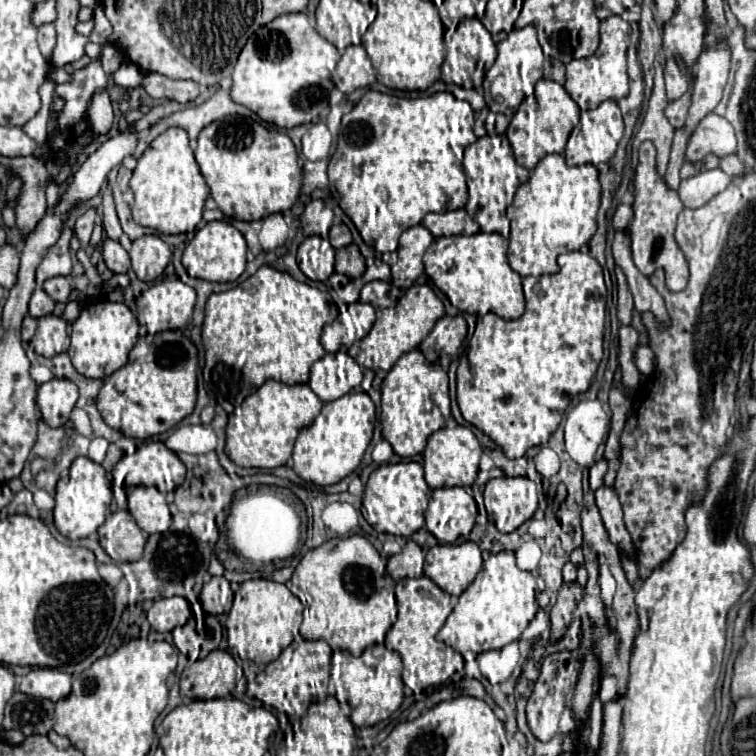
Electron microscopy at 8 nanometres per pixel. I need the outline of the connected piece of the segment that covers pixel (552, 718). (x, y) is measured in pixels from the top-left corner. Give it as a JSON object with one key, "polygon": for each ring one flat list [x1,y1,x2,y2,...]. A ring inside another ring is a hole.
{"polygon":[[560,651,560,653,552,653,544,659,542,663,542,671,540,671,540,677,534,685,534,691,528,699,528,707,526,707,526,717,528,717,528,725,532,729,532,733,540,739,540,741,550,741,556,731,558,731,558,721,560,721,560,715,564,711,564,705,566,705,566,697,568,693,572,691,572,687,576,685,576,677,578,677,578,671,576,671,576,659,572,657,570,651]]}

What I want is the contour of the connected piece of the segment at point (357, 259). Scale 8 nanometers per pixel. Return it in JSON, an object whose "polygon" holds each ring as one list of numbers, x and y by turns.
{"polygon":[[348,245,336,250,335,271,350,278,358,278,365,272,367,266,357,245]]}

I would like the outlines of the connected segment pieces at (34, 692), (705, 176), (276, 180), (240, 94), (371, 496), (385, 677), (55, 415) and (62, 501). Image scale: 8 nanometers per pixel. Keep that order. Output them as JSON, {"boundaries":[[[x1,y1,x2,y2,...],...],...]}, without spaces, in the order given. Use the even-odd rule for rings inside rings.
{"boundaries":[[[38,667,22,677,18,691,40,699,60,701,70,693,70,675,58,669]],[[722,169,712,171,700,171,690,179,684,179,678,187,678,195,684,203,684,207,698,209,704,203,708,203,716,193,724,191,732,183,732,177,728,177]],[[230,115,200,131,194,155,214,201,230,219,264,219,266,215,288,211,298,201,302,185,298,153,292,139,282,131,268,129,254,119,244,119,242,115]],[[286,13,260,27,244,45,242,53,234,65,232,73,232,99,248,109,252,109,260,119,272,123,280,129,292,129,302,123,312,123,328,109,328,95,334,89,330,69,338,63,338,49,320,37,314,29,314,23,306,13]],[[418,462,380,465,372,471,364,489,360,512,378,533,410,537,424,527,424,511,428,507,430,487,424,481,424,469]],[[384,645,366,649,360,657,352,657,346,649,334,651,331,659,328,694,340,703,340,711,354,723,354,727,372,727,388,719,404,699,402,683,402,659,396,651,388,651],[352,709,352,713,351,713]],[[52,379,38,387,36,405,50,427,62,427,76,405,76,385,68,379]],[[78,457,70,471,68,481,60,481,56,487,56,507,54,507,54,523,56,529,68,539,82,539,98,531,104,523,108,507,112,503,112,489,106,481,106,471,102,465,90,461,88,457]]]}

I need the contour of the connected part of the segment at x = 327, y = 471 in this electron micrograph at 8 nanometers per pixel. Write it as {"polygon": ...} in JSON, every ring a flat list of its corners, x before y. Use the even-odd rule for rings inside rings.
{"polygon":[[352,391,344,397,324,403,320,415,310,427,304,427,294,443,294,473,314,485,334,485,350,475,362,461,362,455,372,441,376,407,364,391]]}

